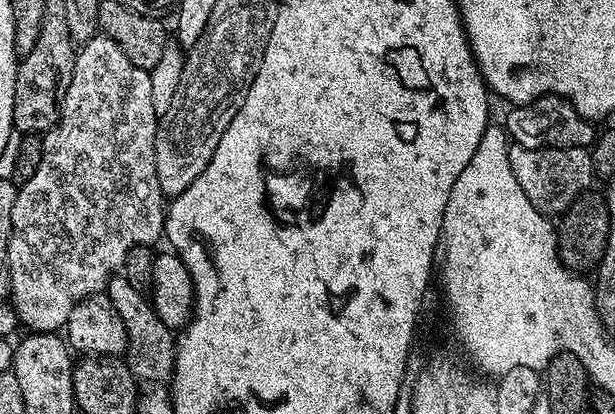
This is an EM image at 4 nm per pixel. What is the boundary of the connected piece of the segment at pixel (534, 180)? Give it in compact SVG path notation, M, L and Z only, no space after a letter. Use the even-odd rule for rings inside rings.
M510 144L509 162L523 195L539 212L546 215L560 215L571 207L579 194L586 192L595 181L593 155L588 148L563 147L562 149L528 149L522 145Z

